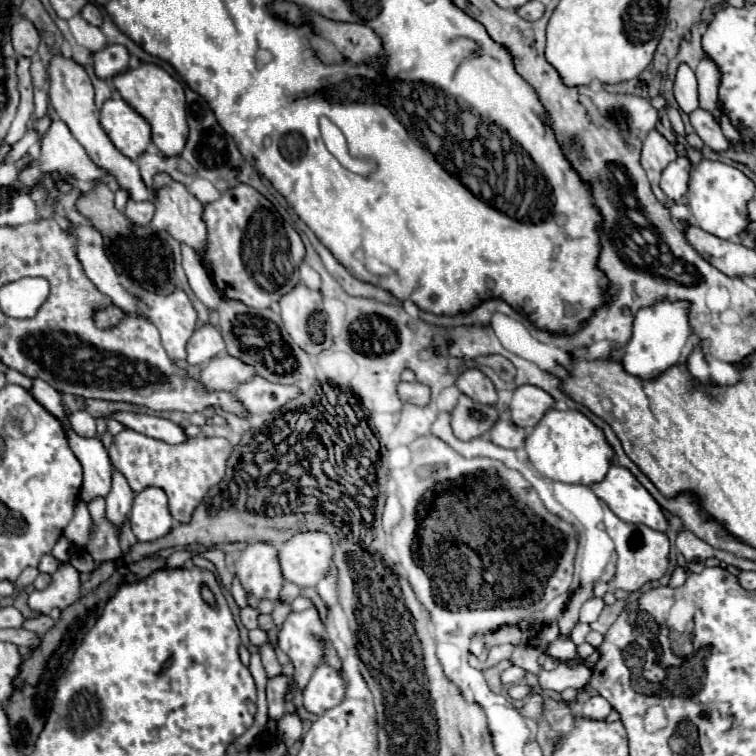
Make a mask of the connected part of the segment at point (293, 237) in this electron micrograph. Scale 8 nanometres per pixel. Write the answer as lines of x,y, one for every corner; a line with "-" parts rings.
240,183
224,191
220,199
204,205
202,221
208,235
200,257
210,267
222,297
266,309
300,283
298,267
304,259
304,243
294,229
284,229
276,207
254,187

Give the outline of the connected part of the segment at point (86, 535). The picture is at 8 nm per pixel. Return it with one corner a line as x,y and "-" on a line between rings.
80,499
80,501
76,503
72,521
70,521
68,527
64,529
64,537
66,537
72,545
76,545
78,549
86,549
86,545
88,545
88,541
90,541
90,535
92,535
92,517
90,517
88,505

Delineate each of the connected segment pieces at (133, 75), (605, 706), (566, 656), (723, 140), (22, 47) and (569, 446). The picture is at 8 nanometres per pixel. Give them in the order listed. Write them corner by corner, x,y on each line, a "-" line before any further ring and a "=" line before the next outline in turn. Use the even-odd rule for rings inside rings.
142,63
138,69
128,69
126,73
116,75
114,85
122,99
138,113
142,115
152,133
152,143
160,149
164,157
176,157
182,153
186,139
188,139
188,125
186,125
186,99
182,85
170,77
162,67
152,63
=
600,695
590,697
590,699
584,703
584,707
582,707
582,713
584,713
586,717
590,717
590,719
606,719
610,711
612,711
612,705
610,705
604,697
600,697
=
558,639
558,641
552,641
548,645
548,655
560,659
560,661
578,661
578,655
576,655
576,645
570,641
570,639
=
696,109
690,113
690,123
694,127
694,131
698,133
698,137
704,141
704,145
712,147
714,151
728,151
734,149
738,143
730,141
728,137
724,137
718,121
714,119
714,115
706,109
=
22,19
22,21
14,23
10,35
12,35
14,51
18,55
22,55
22,57
34,57
36,55
40,37
38,37
38,31
34,29
34,25
28,19
=
572,409
546,411
546,415
532,429
532,433
526,435
524,449
528,453
530,463
540,475
552,481
578,485
590,485
598,479
604,479
610,467
610,459
614,455
612,447
606,443
606,437
602,435
602,429
598,429
586,415

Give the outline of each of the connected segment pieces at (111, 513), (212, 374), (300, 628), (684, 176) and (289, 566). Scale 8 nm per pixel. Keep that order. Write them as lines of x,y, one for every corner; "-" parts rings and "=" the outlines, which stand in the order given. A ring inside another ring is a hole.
114,469
112,491
106,495
106,517
116,529
120,529
128,521
132,501
134,501
134,491
130,489
126,477
=
218,355
202,367
200,385
204,391
234,391
240,383
246,383
254,377
254,371
230,355
=
314,607
302,613
290,613
282,625
282,631
278,633
280,649
294,663
294,677
298,689
302,689
308,683
310,675
314,673
314,667
322,663
322,637
324,627
=
678,157
662,171
660,189
666,193
668,199
680,201
686,195
686,187
690,181
690,167
692,163
688,161
688,157
=
298,533
290,543
278,547
280,571
284,581
300,589
314,587
328,571
332,561
332,539
326,533

